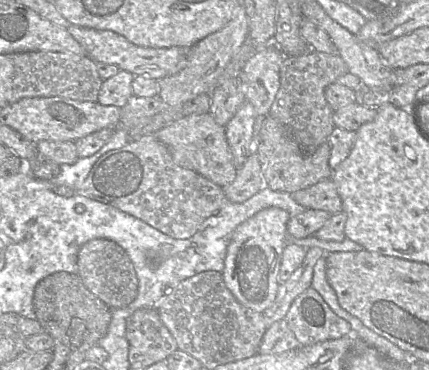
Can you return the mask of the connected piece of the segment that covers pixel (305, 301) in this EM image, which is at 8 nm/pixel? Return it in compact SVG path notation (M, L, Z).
M312 288L307 289L294 300L284 319L301 346L352 336L350 324L337 316L322 296Z

